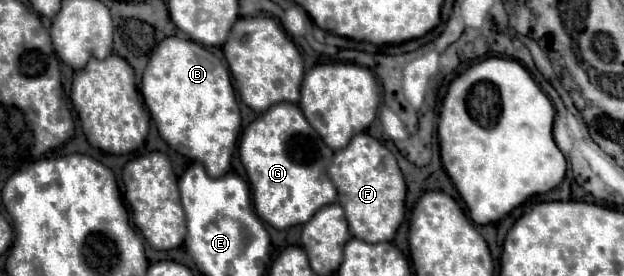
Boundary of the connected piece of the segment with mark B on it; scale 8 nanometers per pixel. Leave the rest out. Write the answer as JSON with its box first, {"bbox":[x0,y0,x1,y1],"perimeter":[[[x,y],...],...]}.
{"bbox":[141,36,241,176],"perimeter":[[[177,36],[165,38],[149,58],[149,64],[143,72],[141,94],[151,112],[153,122],[157,124],[159,136],[179,154],[197,160],[205,166],[207,174],[223,176],[229,166],[233,152],[237,148],[239,132],[241,132],[241,112],[235,98],[235,90],[231,84],[231,74],[223,66],[223,62],[213,56],[207,48],[195,44],[193,40],[181,40]]]}

